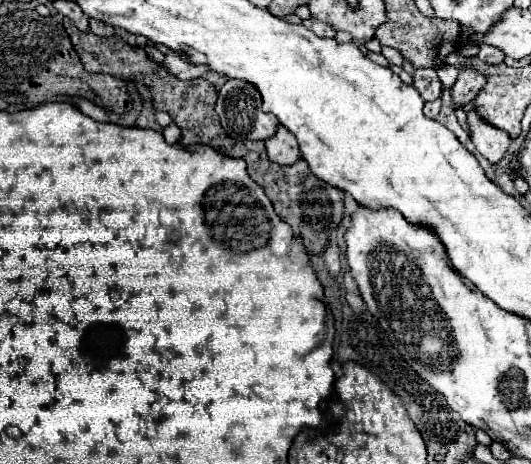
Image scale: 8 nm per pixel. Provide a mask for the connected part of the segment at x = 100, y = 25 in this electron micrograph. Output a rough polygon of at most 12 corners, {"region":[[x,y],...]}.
{"region":[[90,18],[90,30],[98,36],[112,36],[114,26]]}

